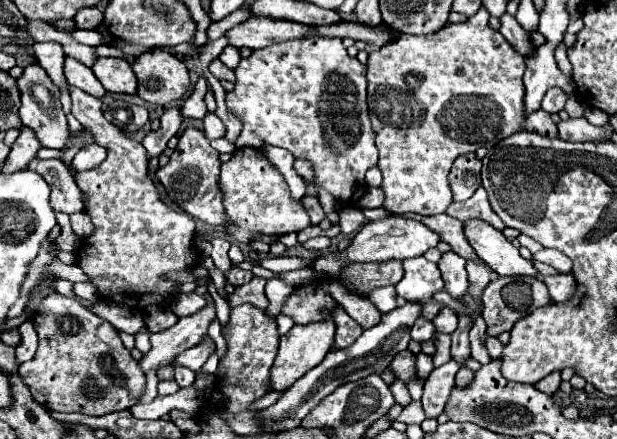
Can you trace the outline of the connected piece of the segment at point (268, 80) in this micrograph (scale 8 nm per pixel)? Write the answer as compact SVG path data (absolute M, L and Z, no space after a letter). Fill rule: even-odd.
M299 38L293 42L273 44L261 50L253 50L249 58L243 58L235 70L235 90L227 92L225 104L229 114L237 116L243 130L235 142L237 148L263 148L279 146L289 150L295 158L311 162L315 172L313 186L325 188L335 200L347 204L361 200L367 190L365 172L377 166L375 130L367 112L367 68L351 58L341 44L341 38Z

